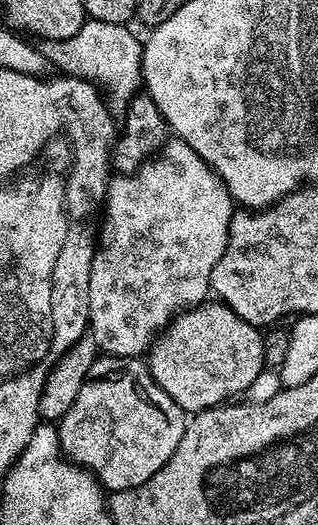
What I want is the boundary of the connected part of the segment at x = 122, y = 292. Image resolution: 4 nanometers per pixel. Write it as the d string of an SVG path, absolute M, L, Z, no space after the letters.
M178 139L168 140L166 145L150 160L144 161L135 173L127 176L115 175L107 182L107 196L101 206L101 224L97 229L97 244L93 263L89 271L89 336L96 341L100 354L108 357L138 357L142 358L150 350L155 338L175 320L179 313L202 305L211 293L211 276L213 267L217 267L217 259L225 255L225 247L229 239L229 223L233 212L233 202L229 191L223 186L223 180L189 147L189 143Z

